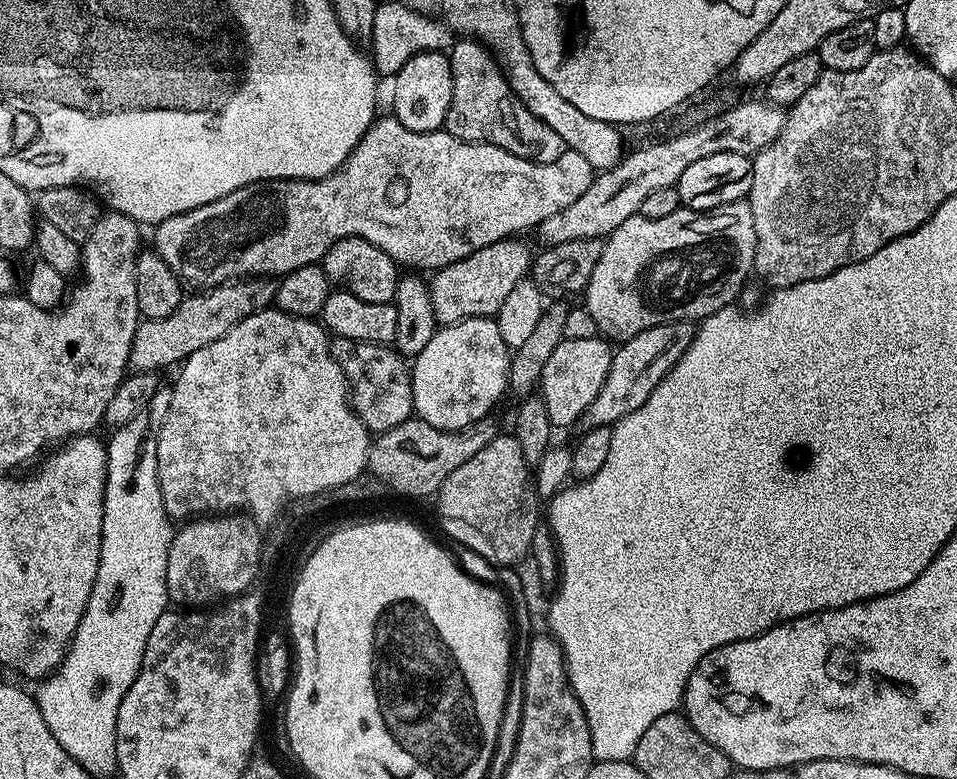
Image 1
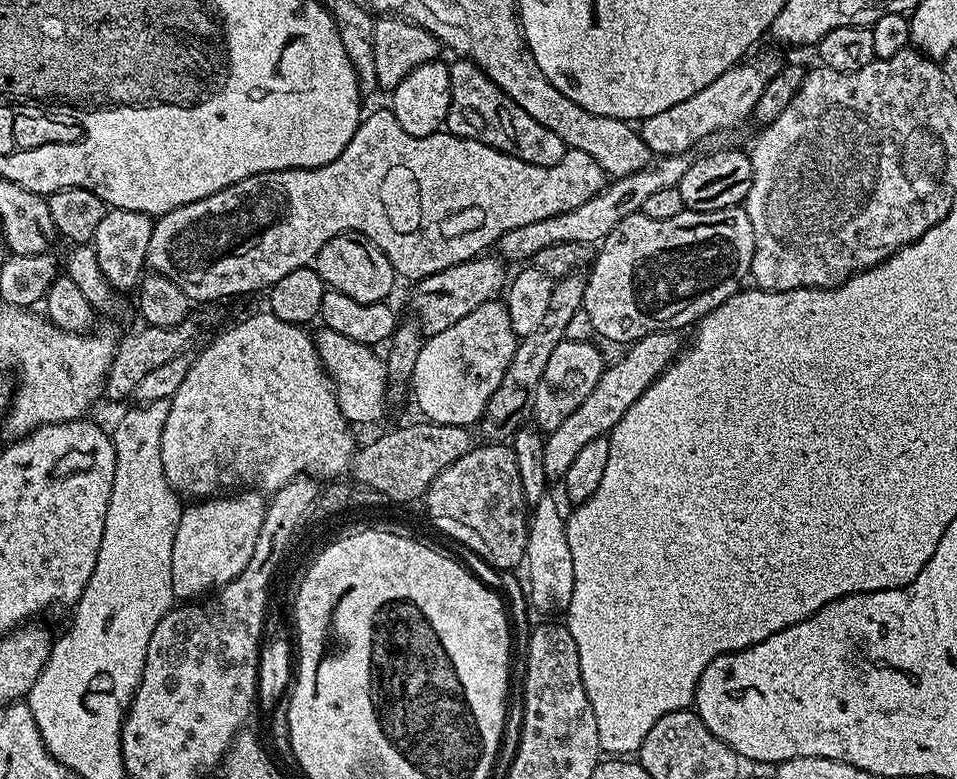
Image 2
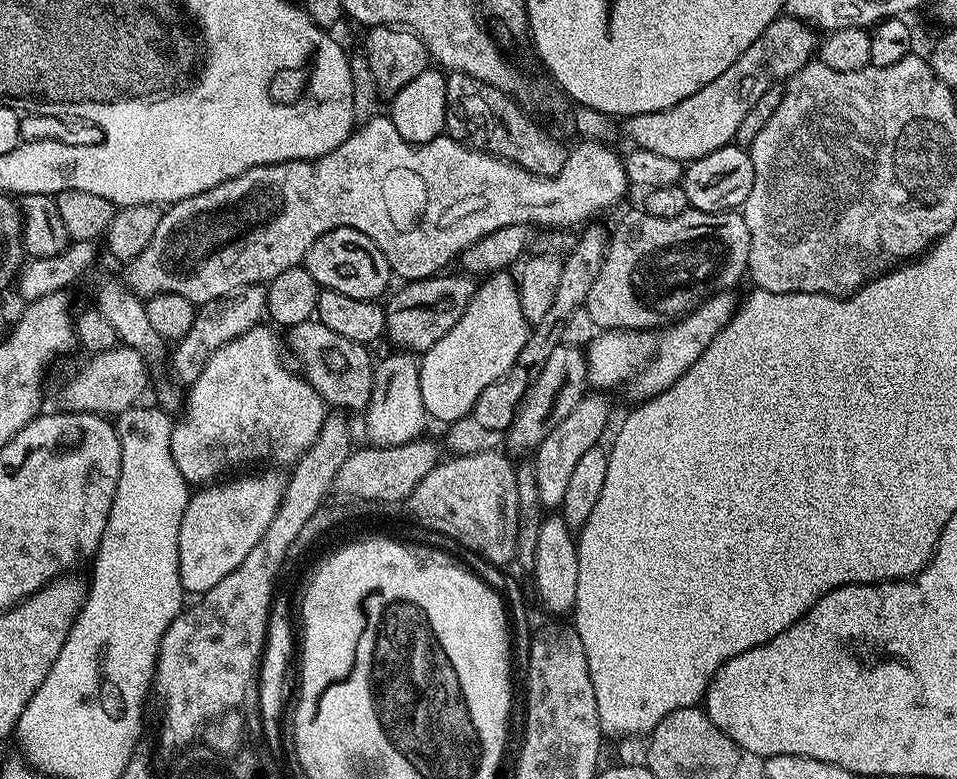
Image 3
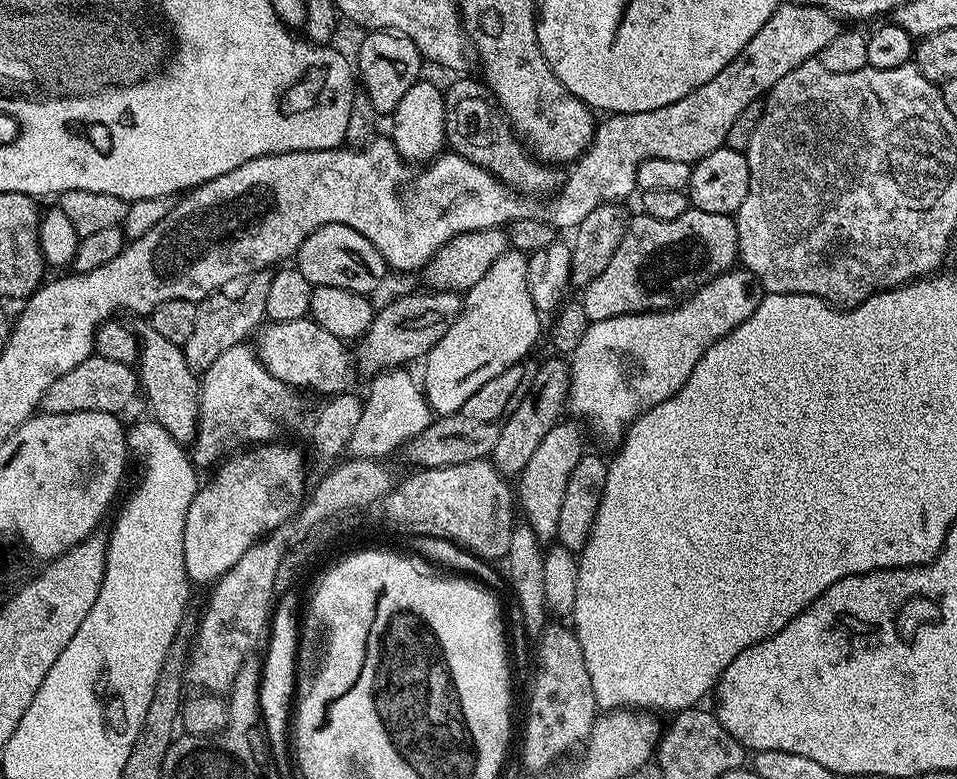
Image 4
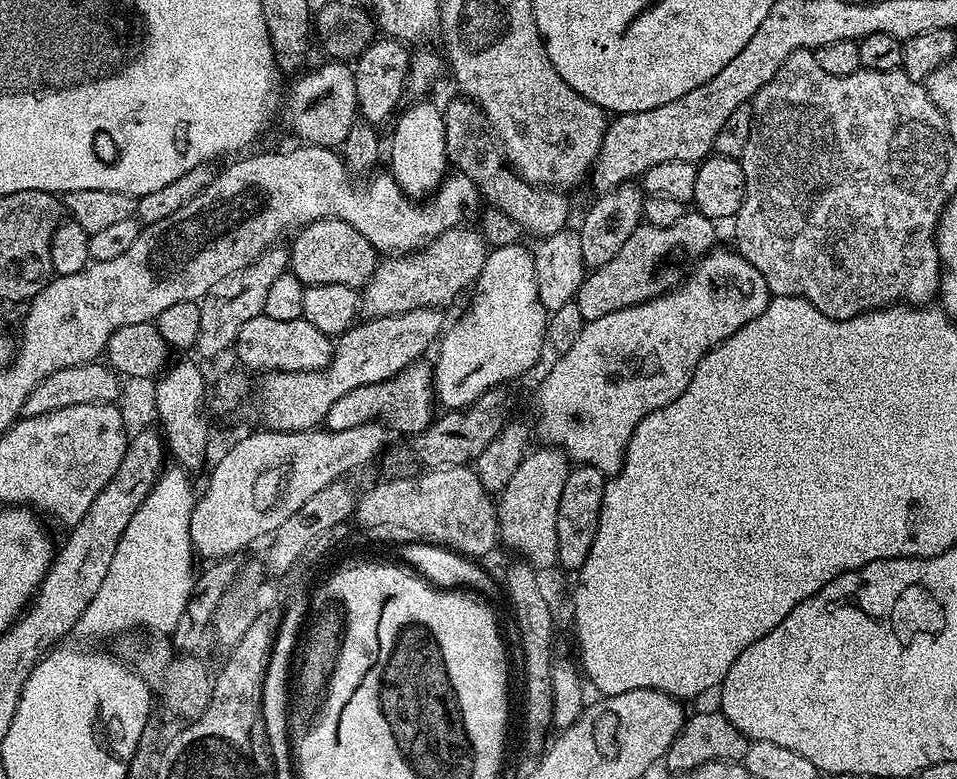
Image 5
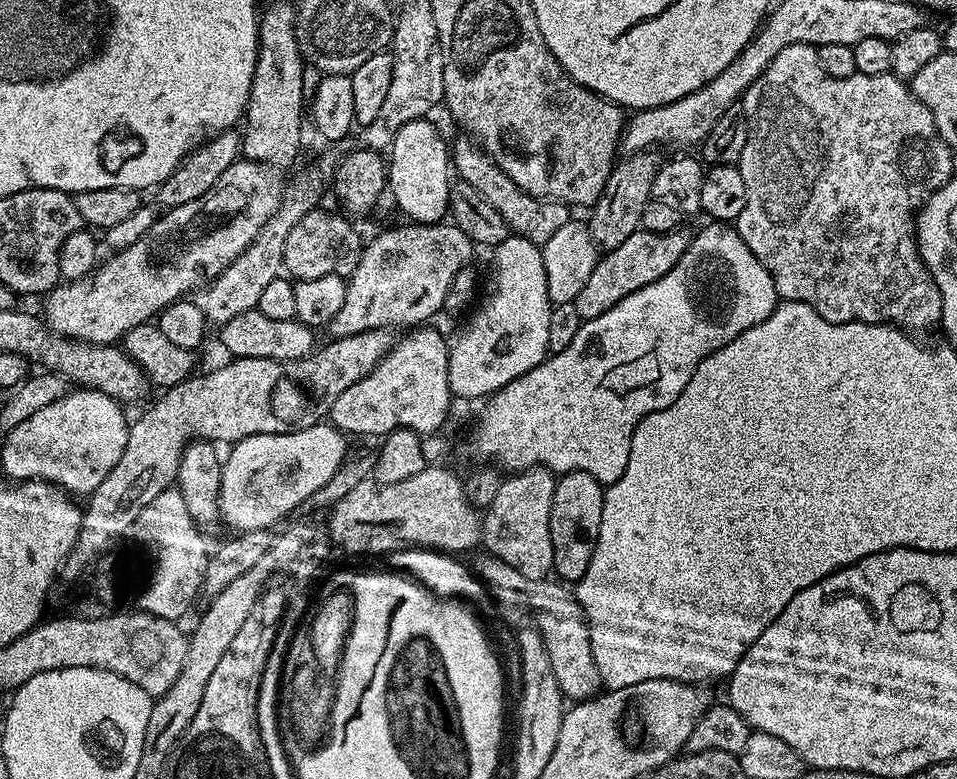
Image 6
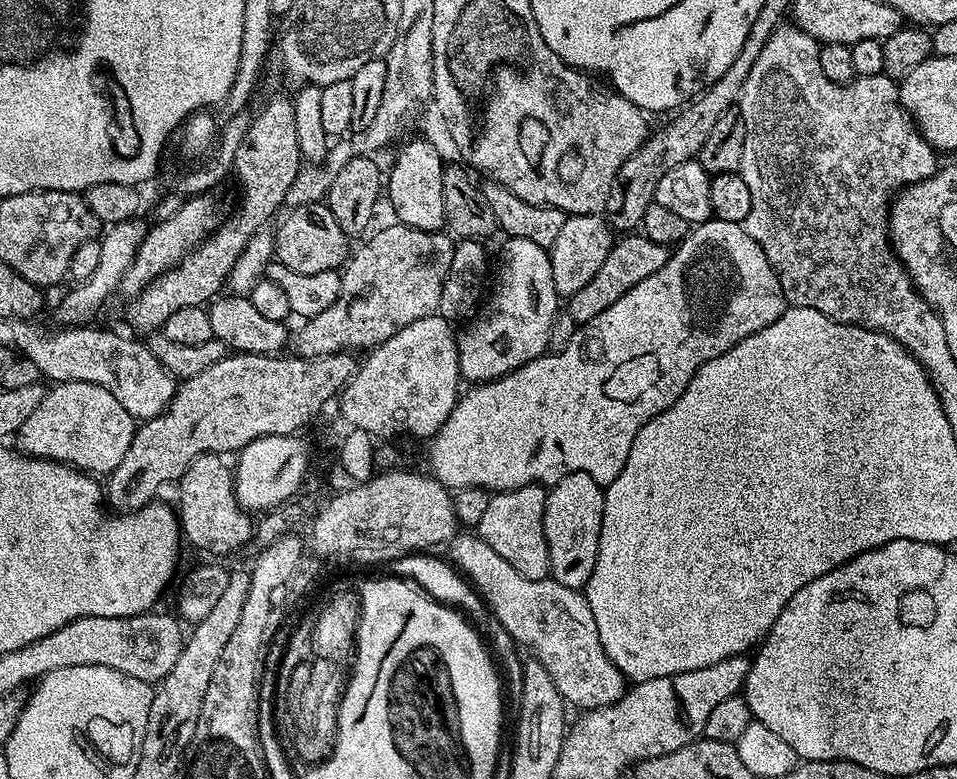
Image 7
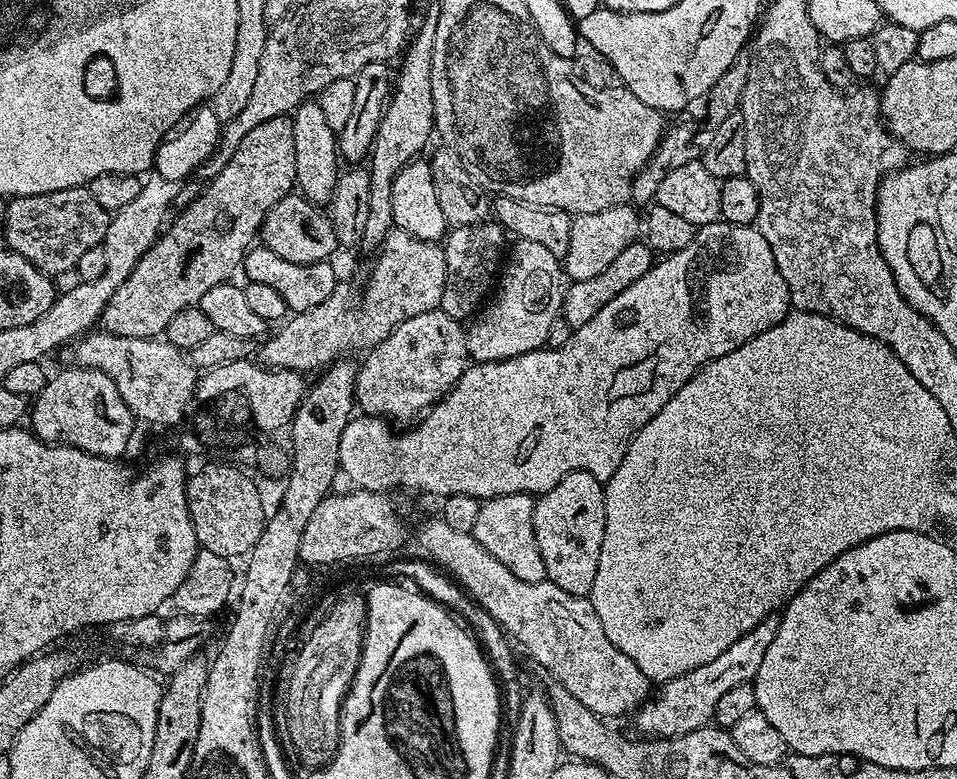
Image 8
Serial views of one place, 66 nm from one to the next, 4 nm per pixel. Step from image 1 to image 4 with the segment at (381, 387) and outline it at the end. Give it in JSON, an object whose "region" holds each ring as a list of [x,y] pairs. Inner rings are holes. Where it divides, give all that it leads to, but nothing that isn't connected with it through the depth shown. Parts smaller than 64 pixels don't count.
{"region":[[[310,318],[294,322],[278,322],[273,320],[265,323],[255,333],[254,351],[256,357],[283,384],[293,389],[309,388],[312,392],[328,392],[329,397],[340,395],[353,387],[354,356],[345,341],[334,338],[330,330],[322,330],[318,322]]]}

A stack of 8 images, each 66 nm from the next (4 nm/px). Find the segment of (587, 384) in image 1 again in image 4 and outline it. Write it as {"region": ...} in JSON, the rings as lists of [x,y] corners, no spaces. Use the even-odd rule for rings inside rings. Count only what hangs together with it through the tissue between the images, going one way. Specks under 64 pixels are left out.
{"region":[[[563,359],[548,360],[536,372],[536,377],[531,377],[526,391],[521,398],[521,404],[510,414],[509,420],[502,429],[491,452],[490,459],[493,466],[505,478],[519,477],[520,471],[530,462],[534,450],[538,450],[538,442],[550,434],[555,424],[561,423],[568,403],[568,378],[570,368]]]}

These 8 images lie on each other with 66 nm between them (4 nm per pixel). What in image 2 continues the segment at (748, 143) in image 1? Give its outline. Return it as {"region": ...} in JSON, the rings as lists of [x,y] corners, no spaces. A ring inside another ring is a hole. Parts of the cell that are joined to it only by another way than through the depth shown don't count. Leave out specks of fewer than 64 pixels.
{"region":[[[687,155],[662,156],[651,166],[638,170],[634,174],[626,174],[611,182],[605,183],[602,191],[594,194],[590,202],[582,202],[574,210],[566,210],[562,214],[554,214],[550,218],[542,218],[542,222],[530,222],[526,226],[517,226],[515,230],[506,230],[498,242],[498,256],[501,261],[531,261],[546,246],[558,246],[558,242],[578,242],[589,246],[599,245],[630,214],[640,211],[642,202],[650,198],[658,190],[670,190],[679,185],[682,174],[686,174],[690,163]]]}

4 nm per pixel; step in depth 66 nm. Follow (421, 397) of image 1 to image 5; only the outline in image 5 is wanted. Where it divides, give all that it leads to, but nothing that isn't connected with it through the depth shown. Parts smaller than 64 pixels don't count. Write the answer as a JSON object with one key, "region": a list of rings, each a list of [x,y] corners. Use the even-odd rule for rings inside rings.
{"region":[[[523,243],[518,244],[507,244],[501,248],[492,248],[488,253],[486,262],[482,266],[482,274],[476,280],[474,285],[474,291],[471,293],[472,305],[465,310],[464,316],[460,316],[456,321],[449,323],[445,327],[439,341],[438,349],[440,348],[440,353],[437,354],[436,360],[434,359],[434,396],[437,401],[440,400],[445,405],[445,409],[459,409],[467,408],[468,405],[475,403],[482,393],[486,390],[490,390],[499,385],[507,385],[510,381],[515,378],[515,376],[520,376],[523,372],[528,372],[536,363],[540,360],[540,351],[546,348],[546,337],[548,335],[548,322],[549,322],[549,311],[544,307],[544,304],[540,300],[540,295],[538,294],[538,282],[536,281],[536,257],[534,255],[533,249],[531,247],[524,248]]]}

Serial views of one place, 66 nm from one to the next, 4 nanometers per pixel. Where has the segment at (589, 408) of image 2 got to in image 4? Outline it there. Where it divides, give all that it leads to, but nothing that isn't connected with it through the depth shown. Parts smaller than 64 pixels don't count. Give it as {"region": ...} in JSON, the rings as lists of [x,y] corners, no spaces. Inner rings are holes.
{"region":[[[572,418],[555,424],[538,442],[538,450],[530,457],[530,462],[520,471],[518,483],[518,508],[524,511],[523,519],[534,530],[534,534],[541,542],[552,542],[556,540],[558,530],[558,510],[562,510],[562,497],[566,495],[566,485],[570,482],[570,473],[574,466],[578,466],[580,457],[585,455],[584,432]]]}

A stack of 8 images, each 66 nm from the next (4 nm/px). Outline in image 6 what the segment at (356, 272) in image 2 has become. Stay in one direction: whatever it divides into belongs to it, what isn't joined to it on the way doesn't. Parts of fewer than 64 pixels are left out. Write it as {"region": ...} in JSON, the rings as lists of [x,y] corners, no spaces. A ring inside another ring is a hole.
{"region":[[[323,210],[308,212],[302,218],[302,222],[298,222],[298,226],[294,226],[290,234],[286,234],[284,272],[293,281],[327,276],[351,276],[360,262],[362,239],[360,240],[359,234],[352,229],[353,221],[345,219]]]}

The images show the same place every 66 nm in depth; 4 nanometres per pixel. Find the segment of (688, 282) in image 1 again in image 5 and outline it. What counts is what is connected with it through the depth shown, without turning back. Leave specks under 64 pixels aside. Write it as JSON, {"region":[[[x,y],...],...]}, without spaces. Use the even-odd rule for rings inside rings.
{"region":[[[695,210],[685,211],[683,218],[674,222],[674,226],[641,223],[634,234],[626,238],[622,250],[606,262],[606,266],[591,269],[585,275],[574,297],[584,321],[606,318],[606,314],[614,314],[614,310],[626,310],[626,306],[641,304],[672,291],[683,281],[686,275],[684,263],[688,259],[699,262],[717,247],[716,228],[710,218]]]}

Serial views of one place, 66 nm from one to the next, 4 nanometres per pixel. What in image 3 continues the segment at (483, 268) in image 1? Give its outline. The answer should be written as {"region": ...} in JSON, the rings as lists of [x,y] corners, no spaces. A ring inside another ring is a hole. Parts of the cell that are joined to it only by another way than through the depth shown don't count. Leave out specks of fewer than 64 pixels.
{"region":[[[437,274],[427,276],[425,280],[407,281],[396,293],[393,291],[387,297],[388,304],[384,309],[384,331],[387,339],[392,339],[393,345],[407,350],[413,354],[427,352],[458,318],[468,309],[468,303],[476,293],[478,284],[471,275],[459,274],[460,276],[448,276],[449,274]],[[393,295],[393,296],[392,296]],[[392,296],[392,297],[391,297]]]}

